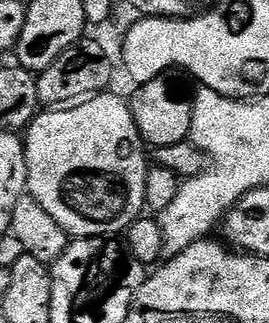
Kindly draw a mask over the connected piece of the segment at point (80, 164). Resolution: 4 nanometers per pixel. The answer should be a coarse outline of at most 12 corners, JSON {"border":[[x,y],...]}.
{"border":[[105,91],[37,112],[27,192],[73,238],[145,212],[150,153]]}

